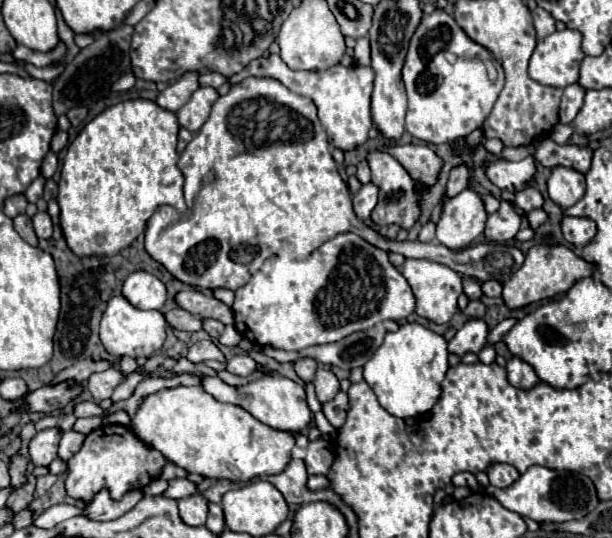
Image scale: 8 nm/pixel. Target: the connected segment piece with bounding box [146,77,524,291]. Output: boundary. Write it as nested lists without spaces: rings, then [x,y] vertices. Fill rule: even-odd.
[[[248,77],[232,85],[224,97],[218,97],[218,101],[212,105],[210,119],[180,155],[178,169],[184,175],[186,211],[180,213],[174,207],[158,207],[146,227],[146,251],[176,279],[194,287],[226,287],[236,291],[238,287],[248,283],[252,261],[266,259],[268,255],[304,259],[324,241],[346,231],[360,235],[380,249],[402,253],[404,257],[424,257],[442,263],[464,277],[478,279],[480,283],[488,279],[506,283],[524,263],[522,251],[514,245],[476,243],[460,251],[452,251],[438,241],[388,241],[380,237],[374,229],[366,227],[362,221],[356,219],[352,211],[348,185],[340,177],[330,155],[326,131],[316,117],[316,105],[312,103],[312,99],[292,93],[276,79]]]

